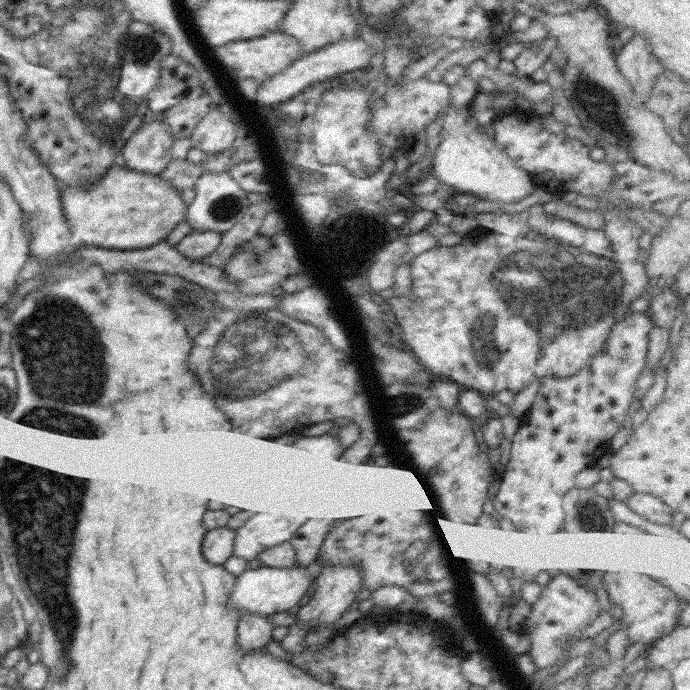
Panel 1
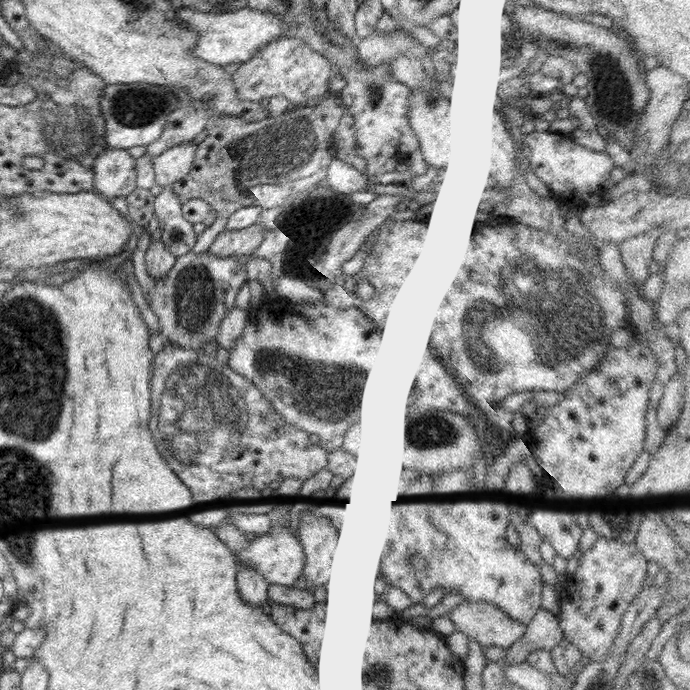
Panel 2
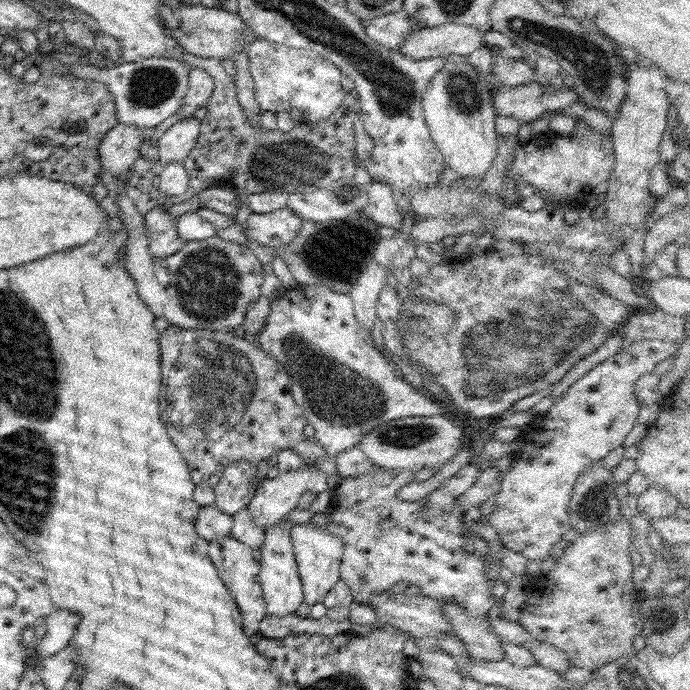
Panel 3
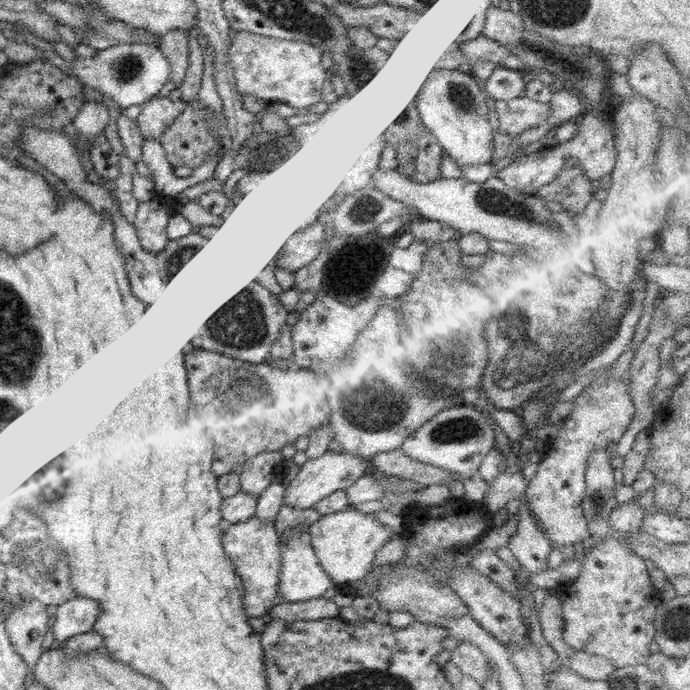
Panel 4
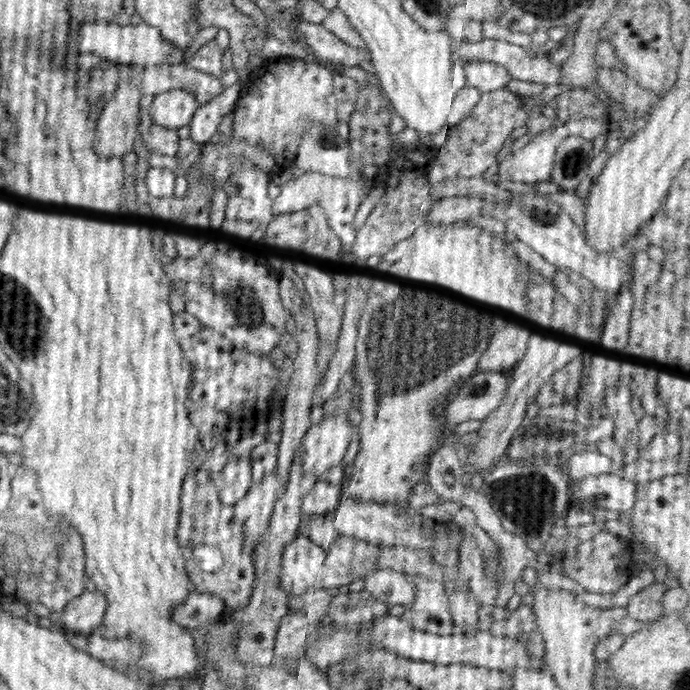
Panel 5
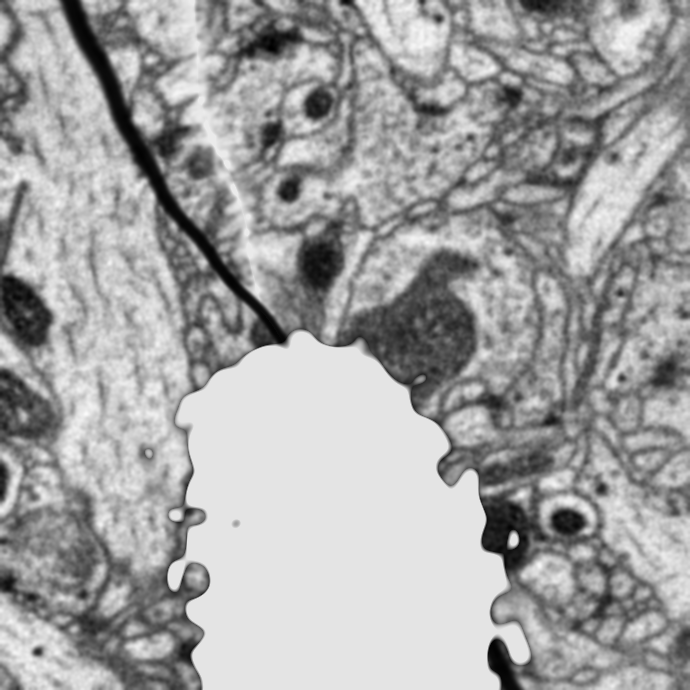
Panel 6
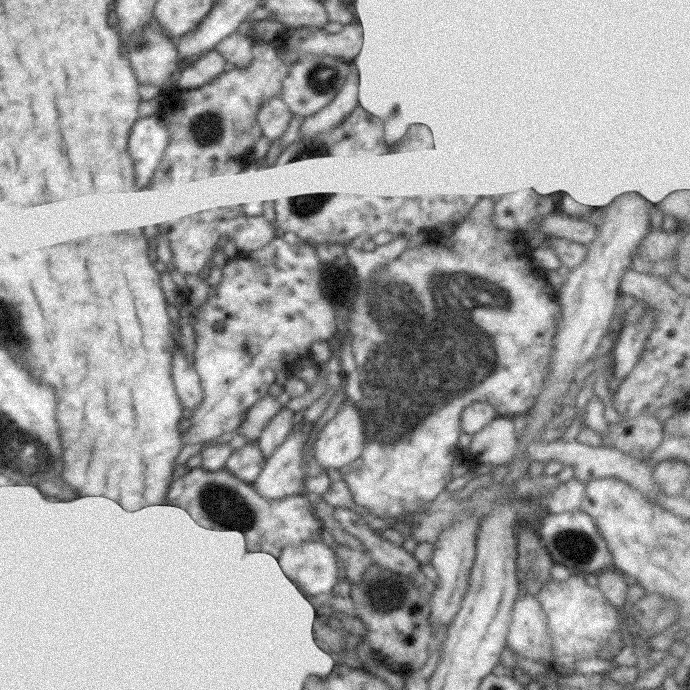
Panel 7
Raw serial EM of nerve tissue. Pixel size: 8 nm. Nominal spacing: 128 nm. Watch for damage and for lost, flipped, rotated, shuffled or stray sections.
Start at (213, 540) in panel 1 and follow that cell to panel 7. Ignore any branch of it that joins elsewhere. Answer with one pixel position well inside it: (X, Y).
(246, 462)

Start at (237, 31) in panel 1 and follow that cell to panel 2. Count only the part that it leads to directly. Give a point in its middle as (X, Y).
(232, 37)

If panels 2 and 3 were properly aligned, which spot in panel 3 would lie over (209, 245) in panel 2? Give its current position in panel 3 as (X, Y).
(223, 231)

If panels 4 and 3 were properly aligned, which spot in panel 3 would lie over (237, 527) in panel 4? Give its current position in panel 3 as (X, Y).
(222, 535)

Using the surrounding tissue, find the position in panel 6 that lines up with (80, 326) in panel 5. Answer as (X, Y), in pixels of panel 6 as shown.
(94, 330)

